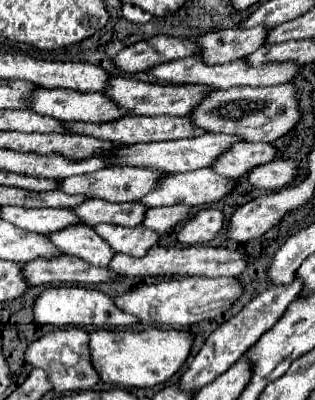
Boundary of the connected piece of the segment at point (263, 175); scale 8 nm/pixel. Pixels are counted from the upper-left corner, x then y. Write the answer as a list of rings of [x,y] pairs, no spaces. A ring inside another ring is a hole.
[[[275,160],[249,172],[249,182],[263,190],[281,190],[299,176],[295,160]]]

